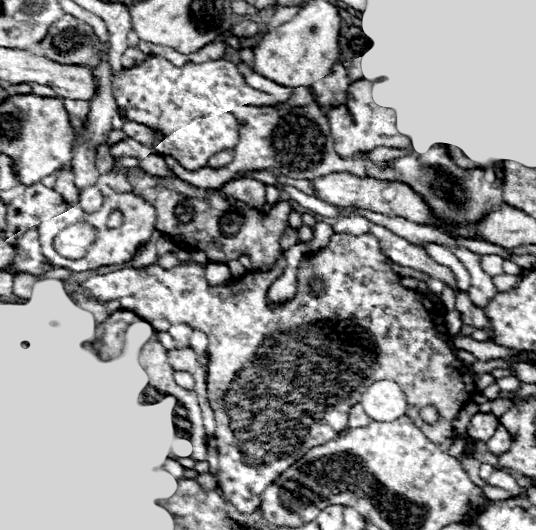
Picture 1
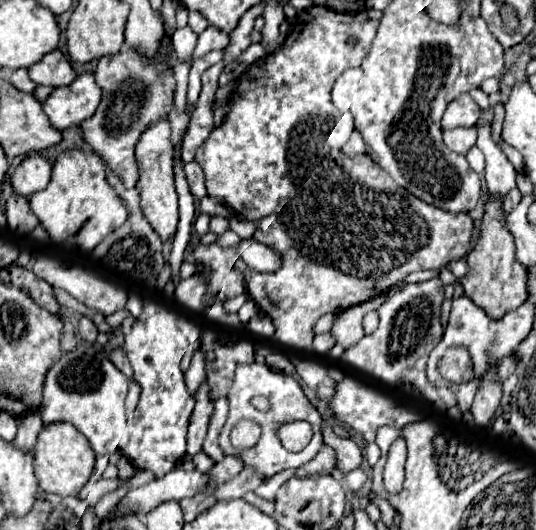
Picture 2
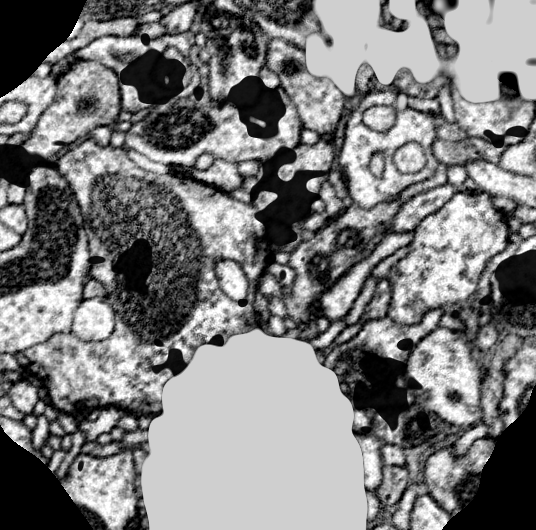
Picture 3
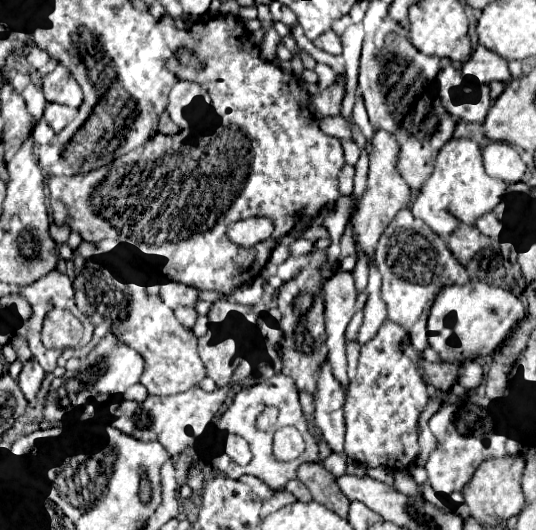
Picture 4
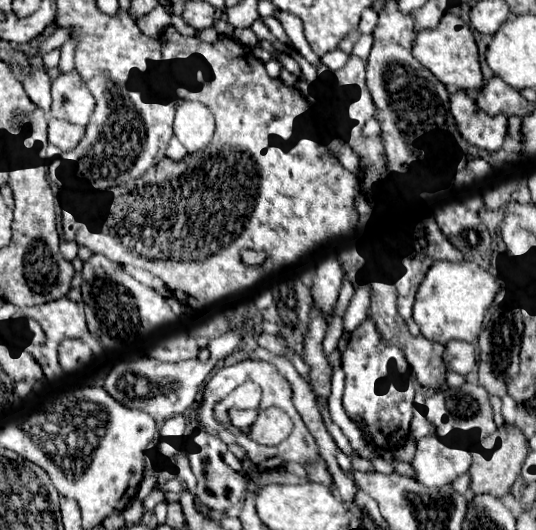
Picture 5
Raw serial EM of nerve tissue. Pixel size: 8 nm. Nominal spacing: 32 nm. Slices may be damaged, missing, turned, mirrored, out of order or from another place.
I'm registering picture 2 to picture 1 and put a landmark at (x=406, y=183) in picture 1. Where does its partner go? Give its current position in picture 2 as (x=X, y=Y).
(x=134, y=145)

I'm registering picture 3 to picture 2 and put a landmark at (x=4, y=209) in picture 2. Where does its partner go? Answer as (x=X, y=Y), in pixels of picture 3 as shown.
(x=398, y=500)

